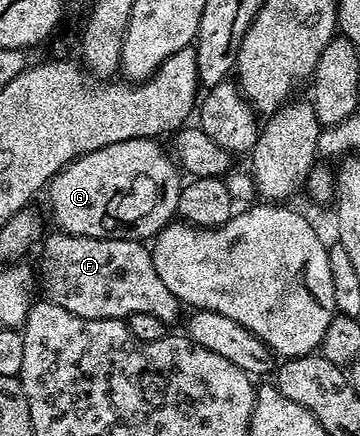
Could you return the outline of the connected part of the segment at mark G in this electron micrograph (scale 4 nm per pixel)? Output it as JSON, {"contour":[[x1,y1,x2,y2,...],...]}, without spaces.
{"contour":[[160,139,152,140,128,140,127,142,115,142,111,146,103,146,99,150,95,150,91,154,83,154,77,160,72,160,69,165,61,169,47,185,47,193,49,192,49,204,53,212,53,220,58,224,56,226,62,233,67,235,85,235,87,238,97,239,127,239,138,240,142,242,152,241,157,233,164,230,174,217,177,216,177,207,179,206,179,194,183,187,182,169,179,167,176,159,167,151]]}

